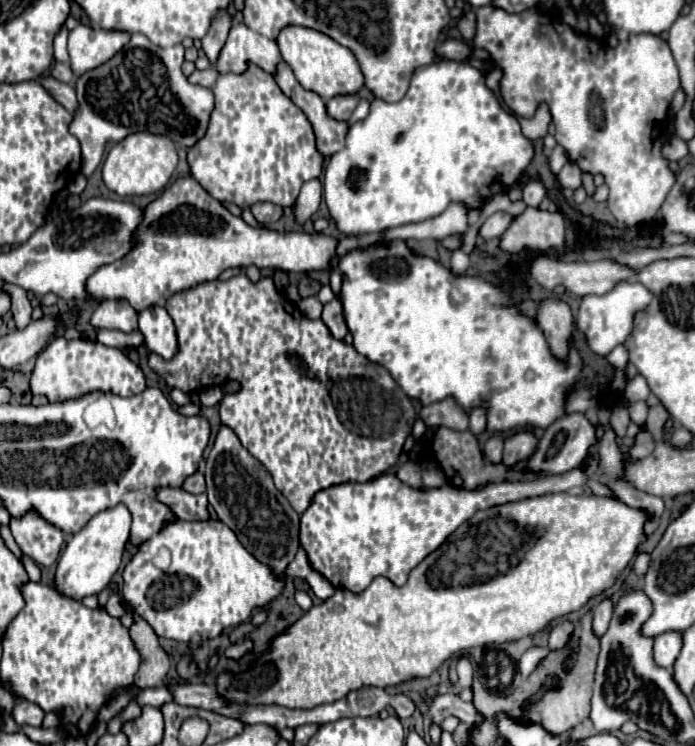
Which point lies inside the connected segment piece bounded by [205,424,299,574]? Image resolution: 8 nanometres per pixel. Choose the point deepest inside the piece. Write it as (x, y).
(239, 488)

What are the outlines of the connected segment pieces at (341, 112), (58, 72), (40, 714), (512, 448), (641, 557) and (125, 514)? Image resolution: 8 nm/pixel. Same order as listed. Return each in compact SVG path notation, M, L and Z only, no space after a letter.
M359 94L333 96L331 100L327 100L327 112L329 112L335 120L349 120L349 116L351 116L353 110L357 108L359 100L361 100Z
M53 62L51 74L53 74L53 78L57 78L61 82L71 82L73 80L73 70L69 68L69 64L63 64L63 62Z
M17 702L15 708L13 708L13 718L17 724L27 724L27 726L43 726L43 718L45 718L45 712L33 704L33 702Z
M521 430L509 438L505 438L505 450L503 450L503 464L517 466L531 458L531 454L537 448L537 438L529 430Z
M639 552L639 554L635 556L635 562L633 562L633 570L635 570L635 574L639 576L639 580L645 578L647 568L649 568L649 554L647 554L647 552Z
M117 504L113 508L95 514L83 530L73 534L57 564L57 572L55 572L57 590L73 600L99 594L111 582L111 578L121 566L125 544L129 542L129 534L131 534L131 522L133 516L129 508L125 504Z

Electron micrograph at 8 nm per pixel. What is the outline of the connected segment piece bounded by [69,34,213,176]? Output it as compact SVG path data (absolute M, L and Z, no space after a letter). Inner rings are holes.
M131 34L125 50L77 78L77 110L69 124L69 132L81 142L83 176L91 176L101 164L107 142L121 142L131 132L165 134L183 148L203 138L213 94L209 88L195 86L185 78L181 72L183 52L185 48L181 44L161 48L151 44L143 34Z

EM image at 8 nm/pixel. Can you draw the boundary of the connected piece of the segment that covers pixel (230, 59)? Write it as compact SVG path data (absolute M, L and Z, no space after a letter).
M237 22L229 30L229 38L219 52L215 68L221 74L243 72L247 60L251 60L259 68L273 74L275 62L281 60L281 54L279 54L279 48L277 48L275 40L265 38L259 32L255 32L255 30L247 28L245 24Z

